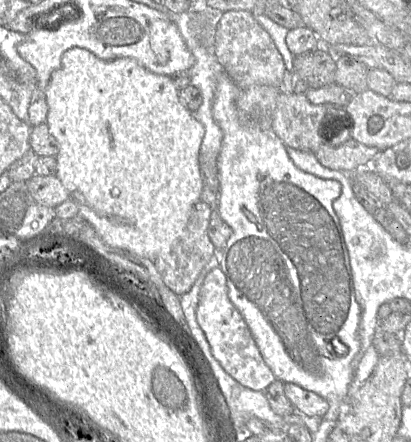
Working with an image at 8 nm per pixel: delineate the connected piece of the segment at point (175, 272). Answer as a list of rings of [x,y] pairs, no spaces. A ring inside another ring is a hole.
[[[198,201],[189,217],[187,227],[182,236],[174,243],[171,250],[154,260],[155,267],[162,277],[164,284],[176,295],[187,293],[216,254],[216,249],[208,236],[211,207],[204,201]]]

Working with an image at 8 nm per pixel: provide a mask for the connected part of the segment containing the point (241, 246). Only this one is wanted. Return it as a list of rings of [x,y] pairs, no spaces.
[[[221,70],[216,74],[216,91],[212,104],[212,115],[223,132],[221,149],[217,158],[219,175],[219,203],[217,211],[222,220],[232,229],[232,235],[220,253],[219,267],[227,279],[228,295],[233,305],[244,318],[260,354],[276,379],[294,383],[312,391],[328,401],[345,401],[354,377],[354,359],[360,351],[359,323],[361,308],[355,296],[353,276],[349,262],[349,253],[344,241],[339,219],[332,203],[341,194],[341,184],[332,179],[323,179],[297,168],[287,153],[287,146],[271,130],[261,130],[241,124],[237,112],[237,99],[241,89],[229,75]]]

